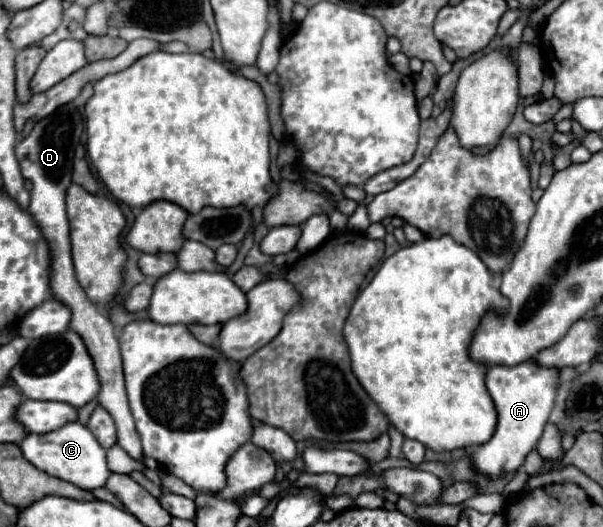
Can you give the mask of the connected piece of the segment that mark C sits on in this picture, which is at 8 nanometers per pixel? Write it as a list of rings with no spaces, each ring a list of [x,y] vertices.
[[[67,422],[65,426],[47,434],[27,434],[23,442],[19,444],[19,448],[23,456],[39,470],[55,478],[61,478],[65,482],[71,482],[83,490],[95,490],[95,488],[105,486],[107,478],[111,476],[105,462],[105,450],[89,432],[89,428],[79,422]]]

